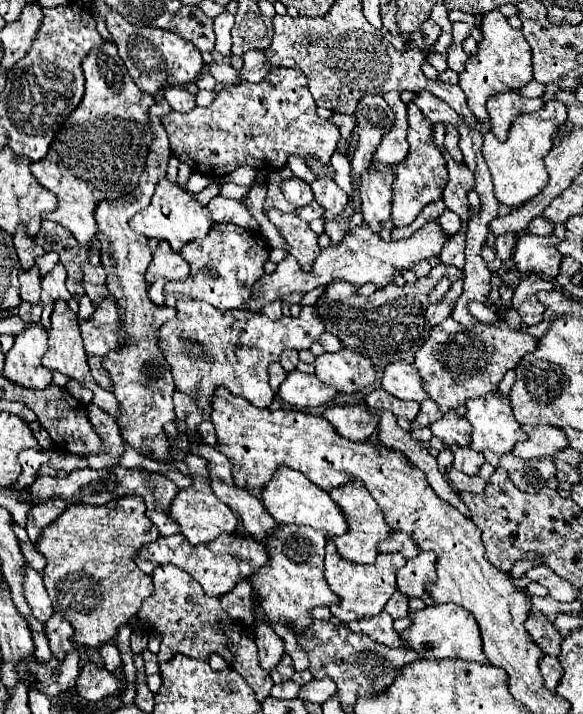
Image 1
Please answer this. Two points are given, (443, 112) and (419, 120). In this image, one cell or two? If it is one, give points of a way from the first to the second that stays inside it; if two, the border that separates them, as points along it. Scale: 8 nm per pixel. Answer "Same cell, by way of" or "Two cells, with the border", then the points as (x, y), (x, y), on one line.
Two cells, with the border (412, 101), (421, 109), (421, 112), (427, 118), (429, 118), (431, 122), (434, 123)

